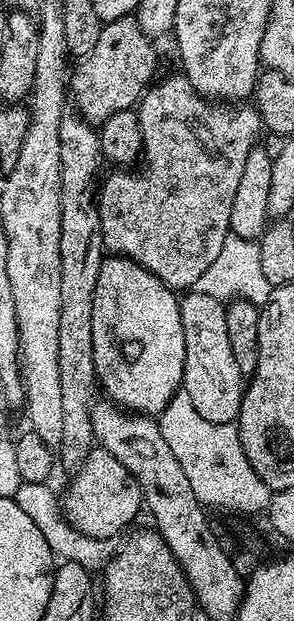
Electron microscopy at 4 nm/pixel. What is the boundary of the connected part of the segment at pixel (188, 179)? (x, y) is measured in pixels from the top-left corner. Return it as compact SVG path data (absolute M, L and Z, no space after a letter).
M182 74L167 76L164 80L162 78L156 79L143 93L137 105L137 111L141 122L141 138L143 139L143 154L141 163L138 165L138 168L140 167L139 172L131 172L135 170L111 170L115 172L109 173L107 177L104 175L97 188L103 246L108 253L127 256L133 262L145 266L145 270L149 270L154 276L161 278L161 282L165 282L168 288L172 290L180 290L179 288L191 290L197 278L216 261L221 246L224 245L227 236L231 235L229 214L233 214L233 198L237 198L237 186L241 183L245 158L249 158L249 150L256 147L257 141L260 139L261 121L259 112L247 102L212 102L197 90L193 90L193 86Z

